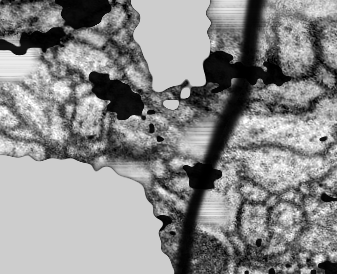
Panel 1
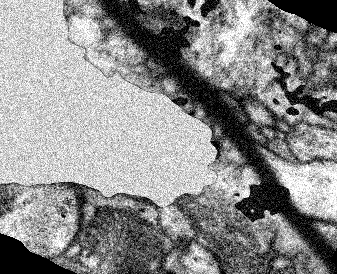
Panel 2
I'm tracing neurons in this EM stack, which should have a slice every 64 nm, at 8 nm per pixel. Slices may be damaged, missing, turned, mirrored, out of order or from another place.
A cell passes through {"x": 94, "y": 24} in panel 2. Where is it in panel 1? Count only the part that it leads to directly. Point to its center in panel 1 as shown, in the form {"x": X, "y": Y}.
{"x": 251, "y": 191}

